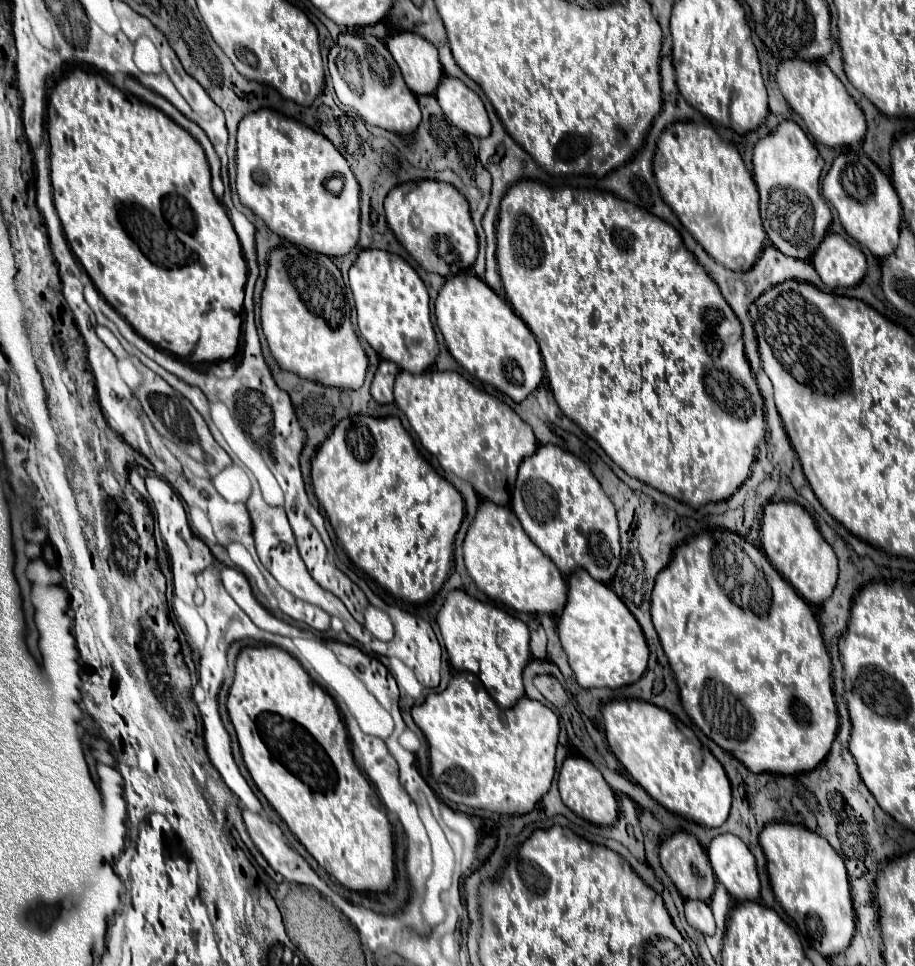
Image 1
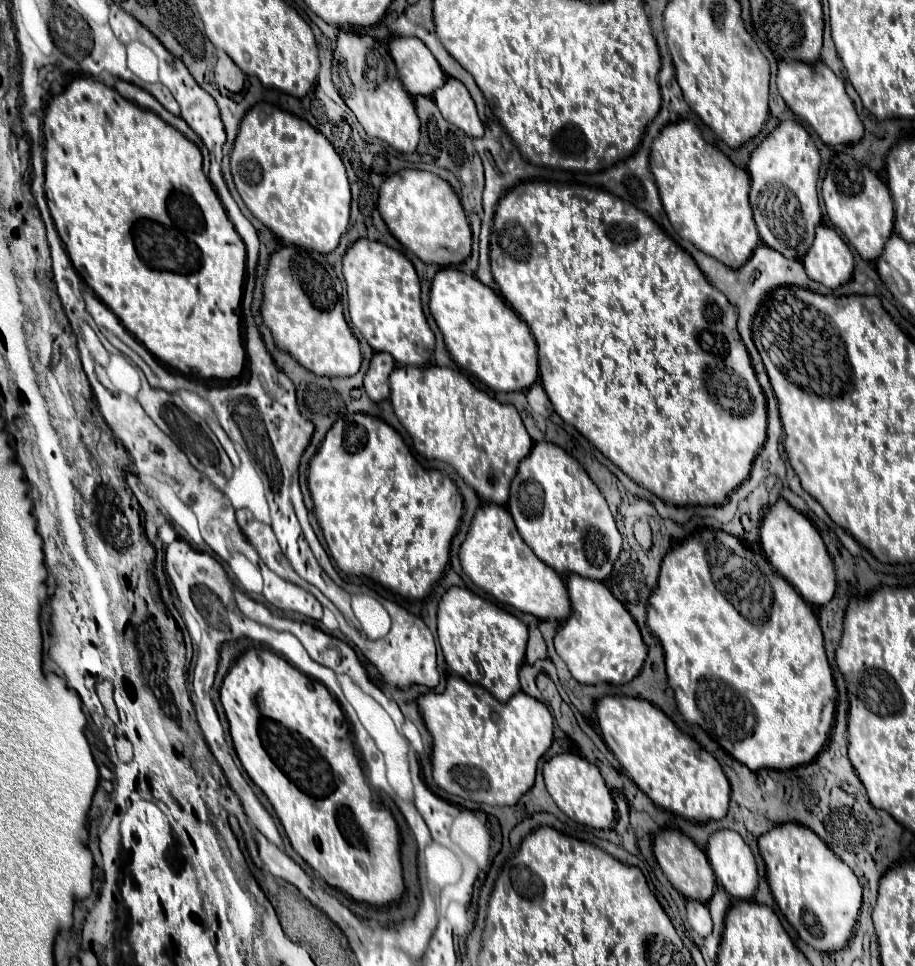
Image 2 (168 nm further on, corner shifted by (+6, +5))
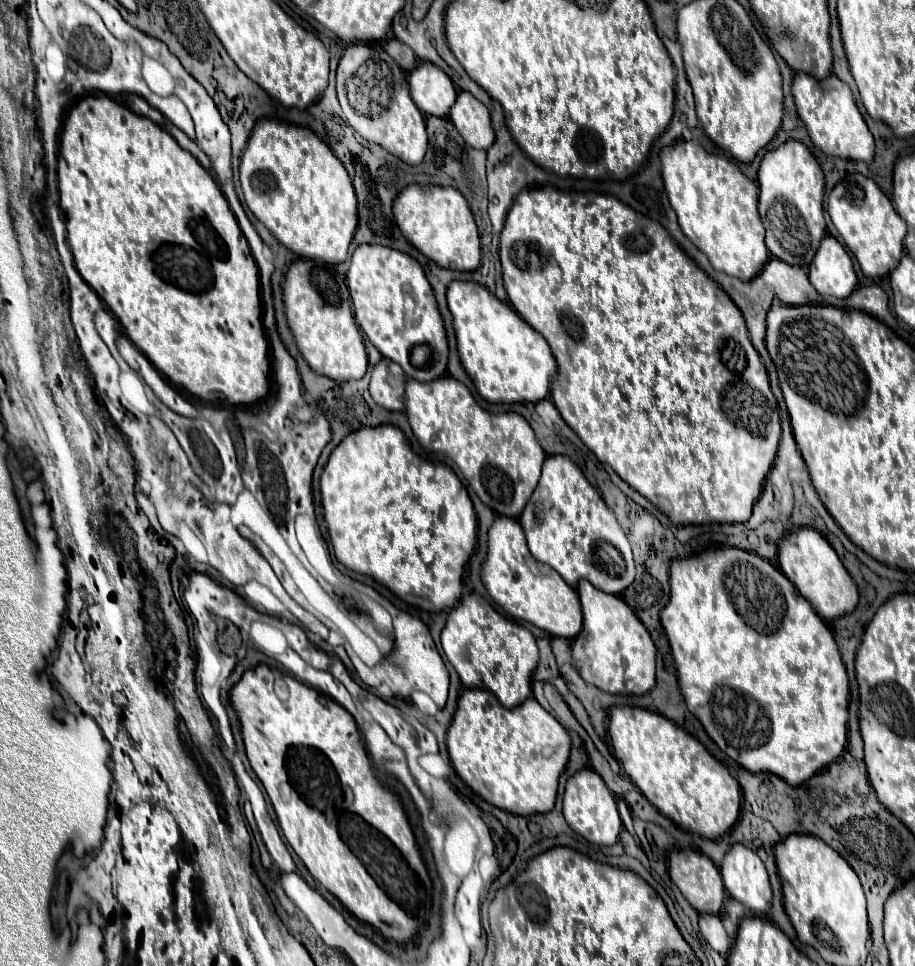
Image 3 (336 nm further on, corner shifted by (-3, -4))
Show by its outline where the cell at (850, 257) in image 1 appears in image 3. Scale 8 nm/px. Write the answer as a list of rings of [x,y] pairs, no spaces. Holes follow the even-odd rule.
[[[830,235],[820,243],[812,265],[808,267],[808,277],[820,295],[832,295],[840,299],[848,297],[858,283],[850,255]]]

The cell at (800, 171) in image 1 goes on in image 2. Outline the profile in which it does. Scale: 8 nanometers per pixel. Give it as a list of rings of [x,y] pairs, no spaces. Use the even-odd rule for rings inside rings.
[[[781,122],[763,142],[751,152],[751,208],[757,230],[763,242],[781,252],[785,258],[801,260],[811,248],[815,228],[821,222],[821,206],[817,196],[819,152],[809,132],[799,122]]]

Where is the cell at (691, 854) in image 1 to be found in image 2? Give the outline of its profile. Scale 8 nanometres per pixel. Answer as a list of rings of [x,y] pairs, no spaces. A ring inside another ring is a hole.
[[[667,828],[667,830],[661,830],[657,836],[655,836],[655,842],[653,842],[653,852],[655,852],[655,858],[663,870],[663,874],[669,878],[669,882],[689,900],[699,900],[699,902],[707,902],[711,896],[713,896],[713,890],[717,886],[715,882],[715,874],[713,874],[713,868],[705,856],[705,852],[683,832],[679,830],[673,830],[673,828]]]

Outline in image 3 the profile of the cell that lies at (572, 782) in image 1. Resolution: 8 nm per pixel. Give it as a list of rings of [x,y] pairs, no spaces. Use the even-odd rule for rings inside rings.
[[[582,769],[566,781],[562,811],[564,811],[566,823],[586,841],[596,845],[614,845],[618,841],[618,835],[622,831],[622,821],[616,809],[616,801],[596,771]]]

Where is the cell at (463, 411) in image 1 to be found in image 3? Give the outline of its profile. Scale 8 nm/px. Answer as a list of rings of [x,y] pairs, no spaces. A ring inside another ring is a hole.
[[[438,377],[428,383],[420,383],[416,379],[406,381],[406,415],[410,421],[410,427],[414,435],[418,437],[420,445],[428,451],[448,455],[454,459],[454,463],[460,467],[462,475],[474,489],[474,493],[480,497],[484,505],[488,505],[494,513],[506,515],[512,519],[518,519],[526,501],[530,499],[538,479],[540,469],[546,459],[546,453],[542,451],[540,443],[536,441],[536,435],[528,421],[518,413],[504,413],[500,419],[492,419],[472,397],[472,393],[456,381],[454,377]]]

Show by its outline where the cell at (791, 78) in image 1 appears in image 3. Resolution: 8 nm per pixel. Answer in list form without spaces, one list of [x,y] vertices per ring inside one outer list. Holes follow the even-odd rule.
[[[796,73],[792,83],[792,95],[798,109],[798,117],[804,121],[808,135],[818,149],[822,149],[826,155],[834,155],[850,161],[870,163],[874,159],[872,133],[866,127],[854,103],[850,87],[844,81],[840,81],[836,75],[818,81],[808,73]]]

